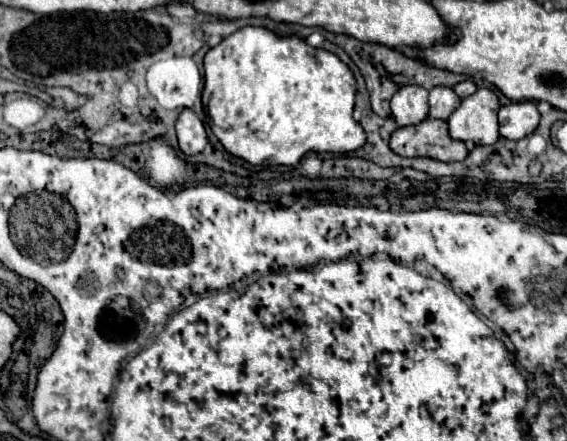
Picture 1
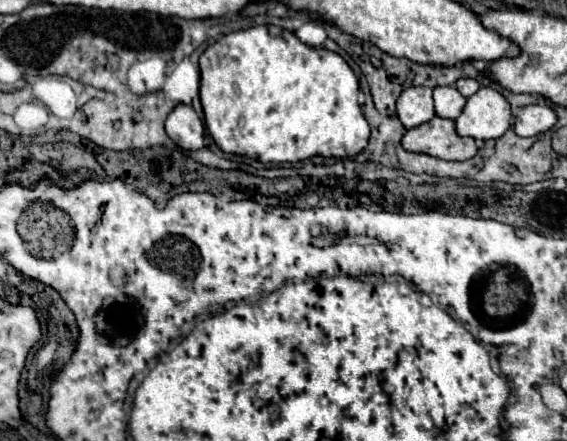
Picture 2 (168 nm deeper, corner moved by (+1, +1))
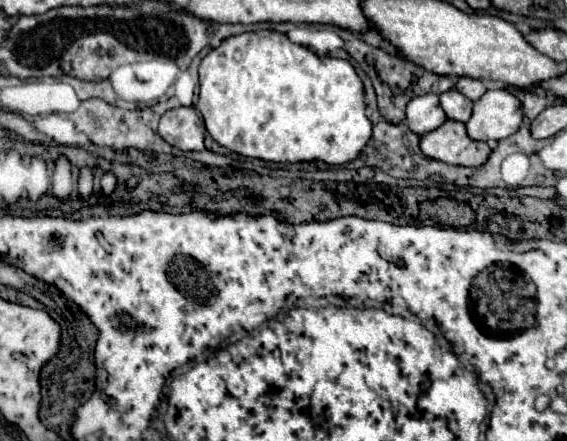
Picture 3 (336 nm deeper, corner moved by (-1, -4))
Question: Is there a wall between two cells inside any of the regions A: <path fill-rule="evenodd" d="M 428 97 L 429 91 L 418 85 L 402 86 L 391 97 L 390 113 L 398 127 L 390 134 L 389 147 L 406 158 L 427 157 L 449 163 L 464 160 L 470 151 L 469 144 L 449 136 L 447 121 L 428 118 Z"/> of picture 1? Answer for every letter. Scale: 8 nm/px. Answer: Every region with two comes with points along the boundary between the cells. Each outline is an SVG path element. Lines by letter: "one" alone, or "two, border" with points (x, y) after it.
A: two, border (427, 118), (425, 117), (414, 124), (398, 127)

